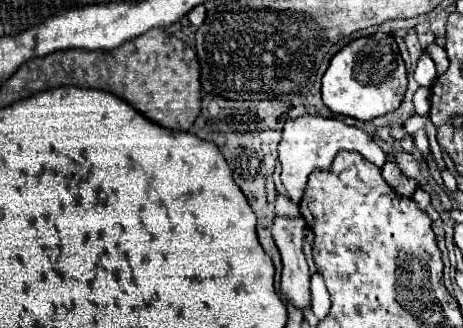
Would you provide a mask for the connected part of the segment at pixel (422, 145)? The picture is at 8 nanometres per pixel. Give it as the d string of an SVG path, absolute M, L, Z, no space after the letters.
M416 131L416 133L412 135L412 139L414 139L414 145L416 145L416 149L418 149L418 153L420 153L422 161L424 161L424 163L428 163L430 147L428 147L428 137L426 137L426 131Z

